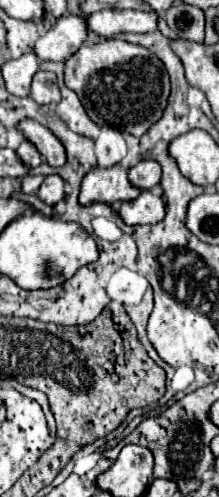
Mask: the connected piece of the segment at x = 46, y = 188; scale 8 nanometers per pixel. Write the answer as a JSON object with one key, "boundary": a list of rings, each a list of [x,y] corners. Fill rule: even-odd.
{"boundary":[[[58,174],[46,176],[36,194],[38,194],[38,198],[44,200],[46,204],[54,206],[56,202],[60,202],[60,200],[64,198],[64,180],[62,180]]]}

